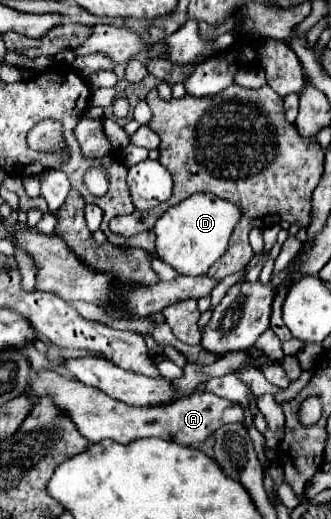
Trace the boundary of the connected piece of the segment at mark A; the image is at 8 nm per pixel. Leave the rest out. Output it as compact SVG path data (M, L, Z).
M42 369L36 373L34 381L30 383L28 395L34 397L34 401L40 401L44 395L50 395L54 399L54 403L72 417L78 431L90 443L100 443L104 439L112 439L120 445L128 445L142 437L170 439L180 445L204 443L208 437L214 435L214 431L220 425L240 423L244 417L244 409L240 409L238 405L232 405L230 401L224 401L216 395L210 395L206 391L196 391L190 397L182 397L168 407L134 407L134 405L126 405L122 401L108 397L106 393L102 393L96 387L66 379L64 375L50 371L50 369Z

